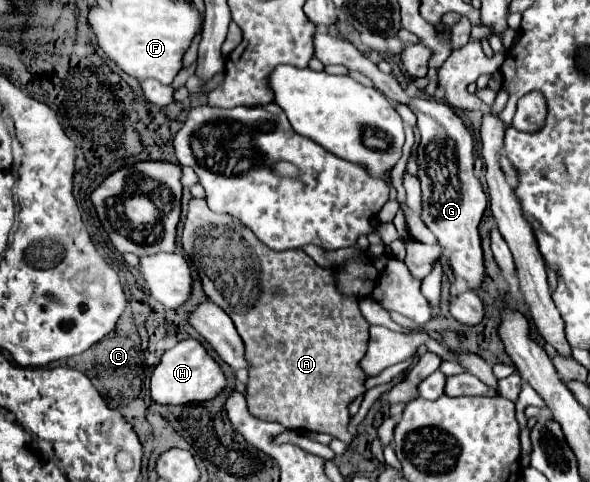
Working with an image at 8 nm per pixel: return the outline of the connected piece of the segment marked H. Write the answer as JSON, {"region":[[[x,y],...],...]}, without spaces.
{"region":[[[184,339],[168,349],[152,371],[150,395],[160,405],[184,405],[192,401],[208,401],[226,387],[226,377],[218,363],[206,353],[200,341]]]}

